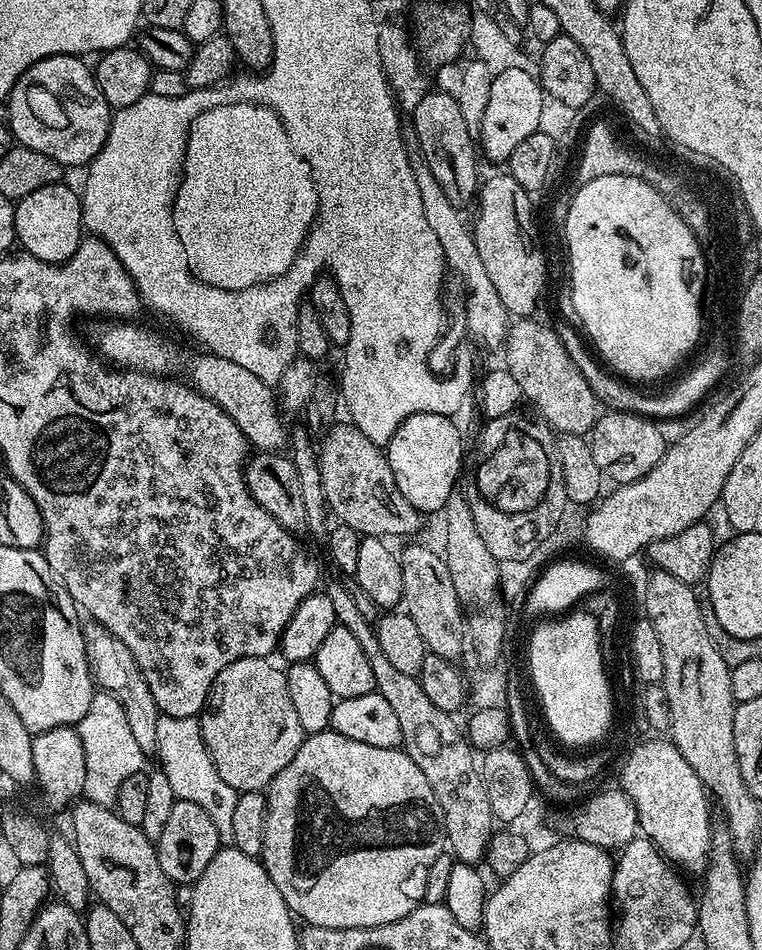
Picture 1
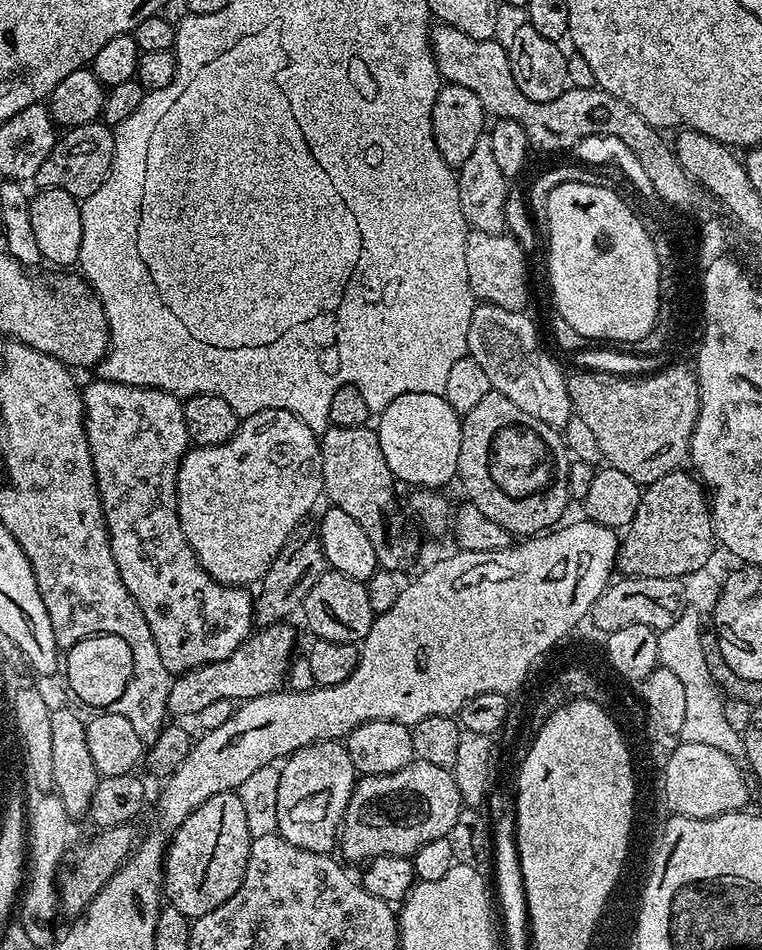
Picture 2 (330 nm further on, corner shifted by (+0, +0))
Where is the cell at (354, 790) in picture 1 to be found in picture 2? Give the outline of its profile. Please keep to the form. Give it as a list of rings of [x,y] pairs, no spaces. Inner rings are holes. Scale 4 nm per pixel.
[[[413,759],[397,772],[357,779],[340,826],[338,848],[344,851],[345,861],[367,862],[379,856],[411,858],[426,842],[449,837],[461,809],[462,801],[451,771]]]

